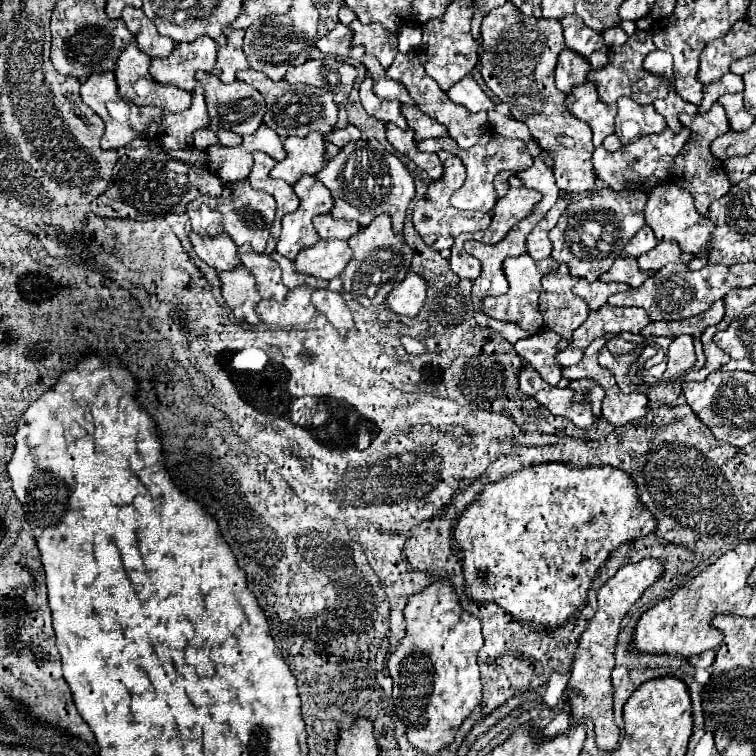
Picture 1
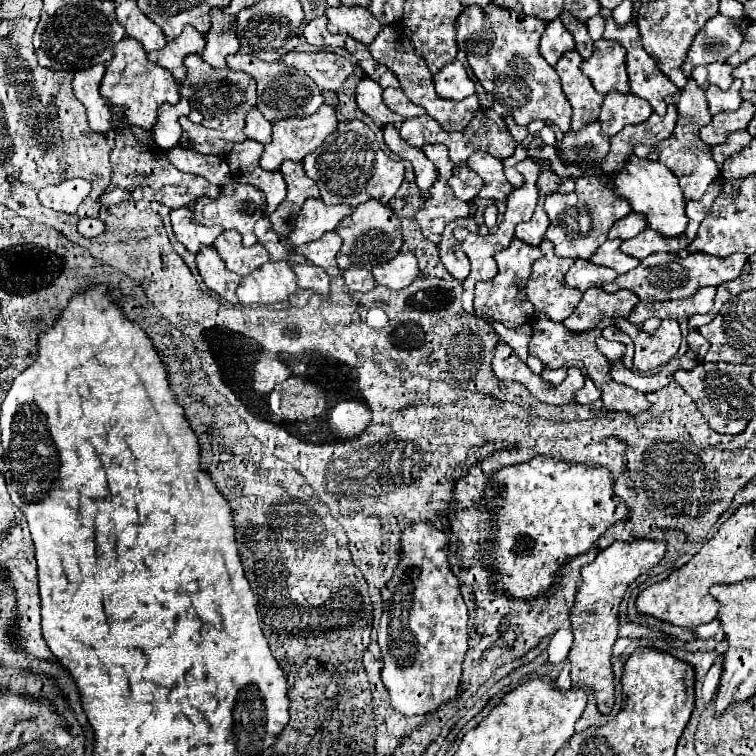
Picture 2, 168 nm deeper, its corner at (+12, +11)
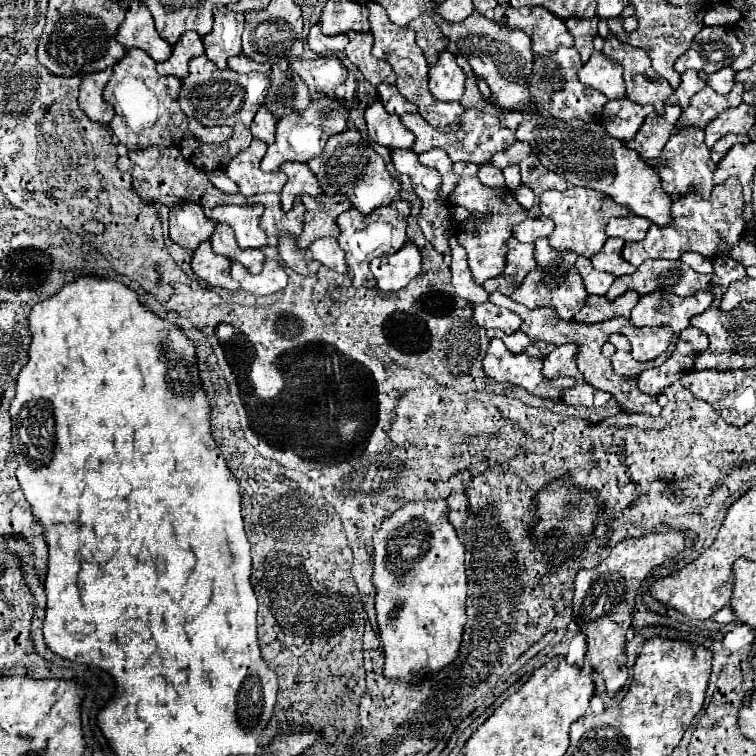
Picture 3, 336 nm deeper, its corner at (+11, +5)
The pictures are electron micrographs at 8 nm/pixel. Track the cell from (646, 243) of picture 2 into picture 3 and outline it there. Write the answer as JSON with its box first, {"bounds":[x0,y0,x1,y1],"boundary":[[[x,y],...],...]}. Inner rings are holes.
{"bounds":[623,178,745,266],"boundary":[[[727,178],[727,182],[713,186],[713,192],[709,198],[703,198],[695,192],[687,192],[685,196],[679,196],[673,200],[671,206],[671,224],[669,226],[657,226],[653,224],[641,242],[625,242],[623,258],[631,262],[633,266],[639,266],[647,258],[667,258],[667,260],[679,260],[683,252],[699,252],[705,258],[715,258],[719,254],[725,254],[731,246],[735,246],[745,230],[745,222],[741,218],[743,212],[743,196],[741,196],[741,184],[737,178]]]}

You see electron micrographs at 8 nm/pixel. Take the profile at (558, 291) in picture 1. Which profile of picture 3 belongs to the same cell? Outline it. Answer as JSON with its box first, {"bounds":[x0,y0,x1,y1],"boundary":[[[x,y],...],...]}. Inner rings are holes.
{"bounds":[511,238,587,320],"boundary":[[[539,238],[535,242],[535,262],[537,268],[525,276],[525,282],[511,294],[511,298],[527,308],[537,308],[537,306],[553,306],[557,308],[557,316],[563,320],[571,320],[581,306],[585,304],[587,290],[585,284],[579,276],[579,270],[575,268],[575,252],[559,252],[553,246],[549,246],[547,238]]]}

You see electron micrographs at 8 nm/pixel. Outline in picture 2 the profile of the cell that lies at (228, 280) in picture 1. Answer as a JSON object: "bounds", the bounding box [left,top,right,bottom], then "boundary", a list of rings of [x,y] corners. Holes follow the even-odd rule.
{"bounds":[196,248,240,304],"boundary":[[[204,248],[204,252],[196,254],[196,264],[198,264],[198,272],[204,280],[204,284],[216,292],[222,300],[226,300],[228,304],[238,304],[236,298],[236,286],[240,284],[240,278],[236,274],[232,274],[230,270],[226,270],[224,260],[220,258],[220,254],[214,248]]]}

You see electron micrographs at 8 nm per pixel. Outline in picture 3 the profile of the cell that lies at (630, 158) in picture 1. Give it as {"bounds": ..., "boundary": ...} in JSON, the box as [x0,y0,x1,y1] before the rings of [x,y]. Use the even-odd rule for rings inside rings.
{"bounds":[625,106,681,158],"boundary":[[[667,106],[665,114],[651,112],[645,118],[645,124],[637,132],[637,136],[625,144],[637,150],[643,158],[657,158],[669,136],[675,132],[679,116],[681,116],[681,106]]]}

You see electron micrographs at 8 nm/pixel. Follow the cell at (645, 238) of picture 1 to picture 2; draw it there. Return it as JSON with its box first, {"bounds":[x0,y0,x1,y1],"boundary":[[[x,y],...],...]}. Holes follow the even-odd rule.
{"bounds":[610,212,646,240],"boundary":[[[630,212],[626,218],[622,218],[620,222],[616,222],[610,228],[610,238],[620,238],[620,240],[630,240],[634,236],[638,236],[642,230],[646,228],[646,220],[644,216],[640,216],[638,212]]]}

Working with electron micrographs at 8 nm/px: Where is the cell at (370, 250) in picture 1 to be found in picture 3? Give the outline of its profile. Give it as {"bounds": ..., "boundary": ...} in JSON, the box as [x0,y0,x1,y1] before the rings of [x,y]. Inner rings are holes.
{"bounds":[337,200,411,288],"boundary":[[[397,200],[385,208],[377,208],[369,216],[363,216],[355,208],[349,208],[347,212],[337,216],[337,224],[341,228],[341,234],[337,240],[339,240],[341,250],[345,252],[345,260],[349,264],[349,272],[353,276],[353,286],[357,286],[357,288],[373,286],[369,262],[377,256],[385,256],[385,254],[393,254],[393,252],[401,250],[401,246],[407,240],[405,228],[407,228],[409,214],[411,214],[411,204],[407,200]]]}

